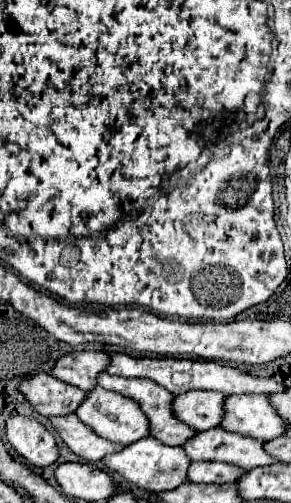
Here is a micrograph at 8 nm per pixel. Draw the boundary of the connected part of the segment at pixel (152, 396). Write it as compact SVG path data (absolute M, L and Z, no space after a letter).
M100 372L98 378L96 378L98 386L106 388L106 390L114 390L114 392L120 392L122 396L128 396L130 400L138 402L140 404L140 410L146 414L148 418L148 424L150 424L150 436L160 440L162 444L166 446L180 446L182 442L188 440L190 434L194 434L194 430L190 430L188 426L184 426L182 422L178 422L174 416L172 416L172 398L174 394L170 394L168 390L164 390L162 386L158 386L156 382L152 380L146 380L146 378L122 378L122 376L110 376L106 372Z

